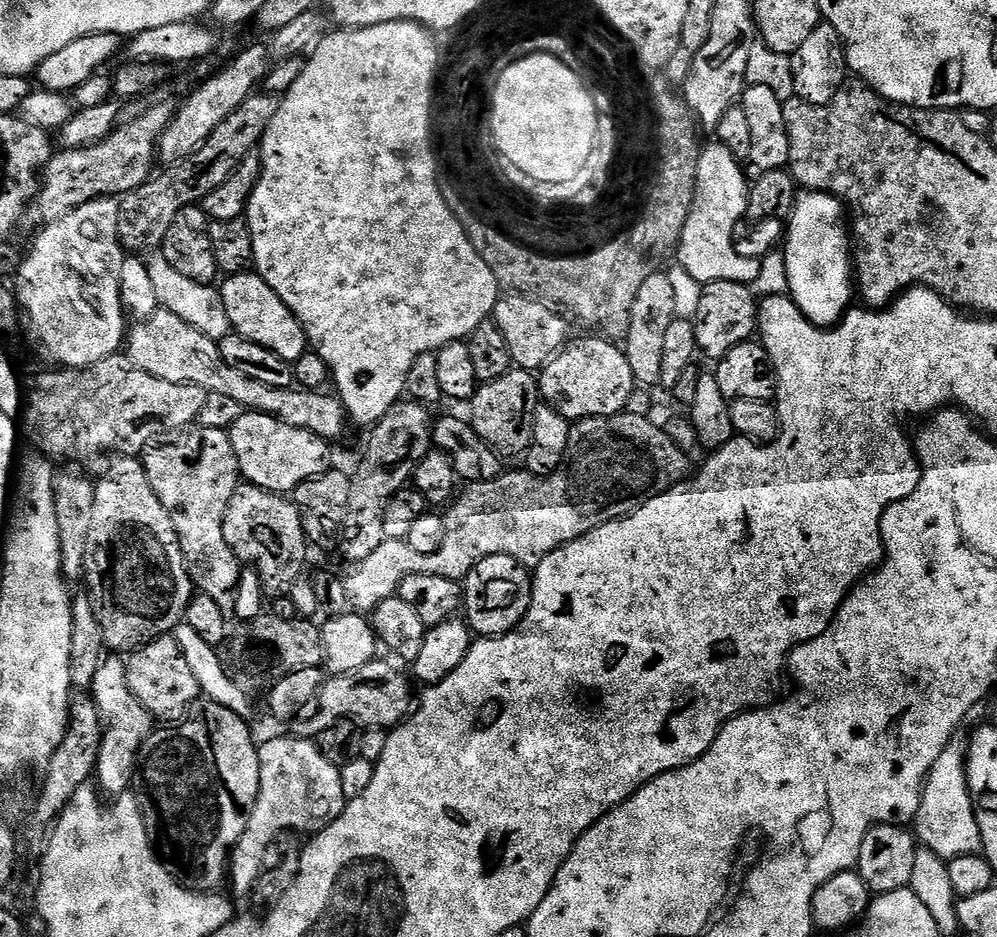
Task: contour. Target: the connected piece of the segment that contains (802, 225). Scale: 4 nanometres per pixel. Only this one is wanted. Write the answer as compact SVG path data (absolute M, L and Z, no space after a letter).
M801 191L786 224L783 250L782 265L788 270L788 292L790 299L800 307L800 313L811 324L825 330L839 324L849 311L852 296L854 300L854 260L850 255L850 228L846 223L845 205L829 192Z

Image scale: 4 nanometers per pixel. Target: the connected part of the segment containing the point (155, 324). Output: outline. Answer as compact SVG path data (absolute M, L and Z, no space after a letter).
M163 306L157 308L149 319L131 325L126 336L126 355L134 362L134 366L146 370L146 374L154 374L154 378L162 378L175 384L202 386L202 390L214 390L214 394L234 398L234 402L238 402L249 412L273 416L290 426L310 430L323 440L336 442L344 432L346 413L344 405L335 395L306 392L295 387L265 386L264 383L249 378L226 363L217 341L202 334L202 330L194 330L190 322L182 322L178 314Z

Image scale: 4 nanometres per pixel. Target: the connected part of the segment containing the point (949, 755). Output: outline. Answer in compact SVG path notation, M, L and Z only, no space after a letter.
M957 734L952 737L952 741L930 770L914 821L914 835L917 841L923 847L937 852L945 862L959 856L974 856L981 851L976 806L968 789L966 761L969 745L970 740L967 735Z

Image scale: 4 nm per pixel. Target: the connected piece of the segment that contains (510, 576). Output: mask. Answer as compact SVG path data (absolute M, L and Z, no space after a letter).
M489 554L484 560L476 560L474 566L468 572L468 581L462 584L462 608L468 611L466 623L477 637L504 636L524 621L532 601L532 576L529 569L506 554Z

